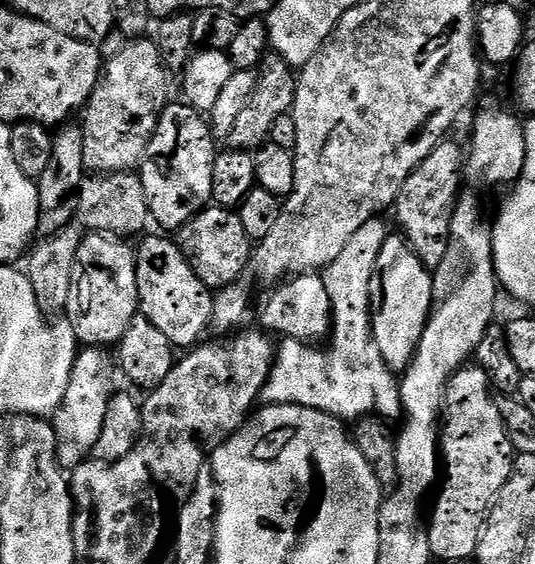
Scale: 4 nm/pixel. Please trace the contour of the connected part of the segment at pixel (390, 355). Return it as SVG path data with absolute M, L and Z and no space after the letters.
M389 235L388 241L384 243L378 254L376 271L372 273L370 282L370 302L372 303L372 337L376 340L378 350L388 369L402 374L410 366L418 350L418 342L422 342L422 334L426 330L426 322L432 309L432 272L424 267L418 254L414 254L414 250L403 235Z

